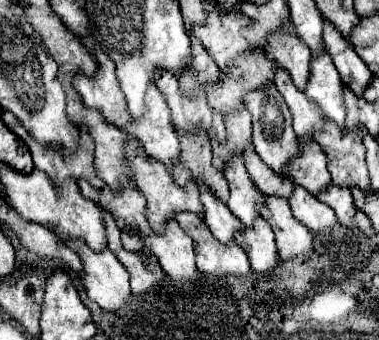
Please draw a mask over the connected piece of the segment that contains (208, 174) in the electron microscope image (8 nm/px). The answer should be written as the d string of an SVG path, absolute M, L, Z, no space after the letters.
M201 129L199 133L179 133L179 147L181 147L181 155L179 155L179 163L173 163L171 175L173 179L183 185L189 179L203 179L211 191L227 203L229 199L229 187L227 181L223 177L223 173L219 169L213 167L211 163L211 141L207 137L207 133Z

